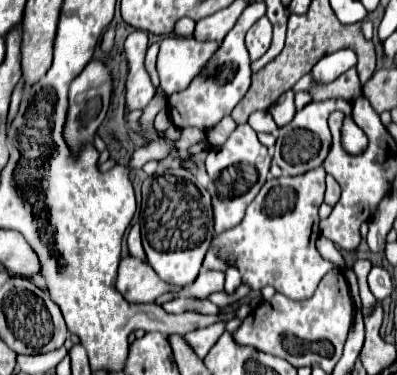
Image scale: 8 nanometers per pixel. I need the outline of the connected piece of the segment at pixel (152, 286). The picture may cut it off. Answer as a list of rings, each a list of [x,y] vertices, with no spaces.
[[[126,256],[118,268],[116,288],[128,302],[154,302],[160,294],[172,290],[174,286],[162,282],[148,262]]]

